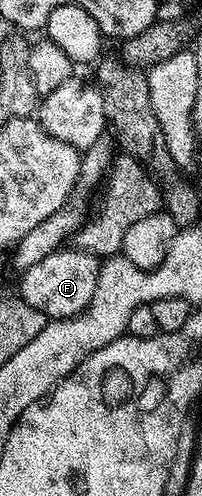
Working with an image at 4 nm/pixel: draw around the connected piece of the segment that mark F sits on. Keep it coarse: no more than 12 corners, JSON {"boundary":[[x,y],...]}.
{"boundary":[[52,251],[23,272],[19,298],[49,320],[90,305],[101,260]]}

